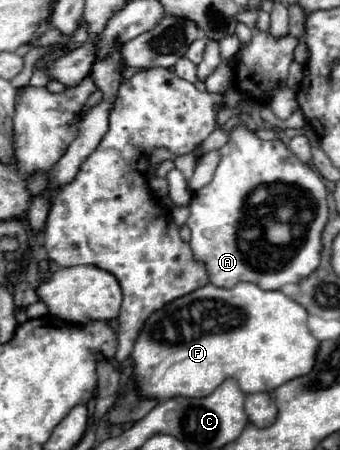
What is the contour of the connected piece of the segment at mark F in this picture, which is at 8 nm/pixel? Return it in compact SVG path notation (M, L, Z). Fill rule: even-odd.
M251 282L237 284L229 290L205 284L203 288L177 298L163 310L151 314L147 326L143 328L143 334L139 334L131 352L135 366L133 374L135 378L139 378L143 394L151 394L151 398L161 400L173 396L207 396L227 378L237 378L239 388L245 394L271 392L297 376L309 374L315 366L319 340L311 334L307 318L309 312L279 290L267 292Z

